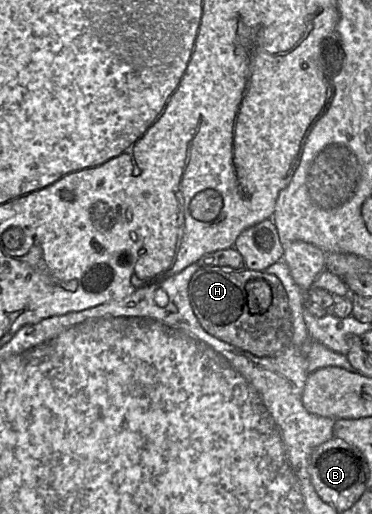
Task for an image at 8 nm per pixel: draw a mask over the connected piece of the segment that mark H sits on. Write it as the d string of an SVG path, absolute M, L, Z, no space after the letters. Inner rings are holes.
M199 267L189 281L188 296L192 310L202 328L223 342L257 357L276 356L292 345L293 325L288 296L280 279L273 274L247 268ZM256 279L267 282L272 292L271 305L264 313L260 314L252 314L247 303L247 283Z

